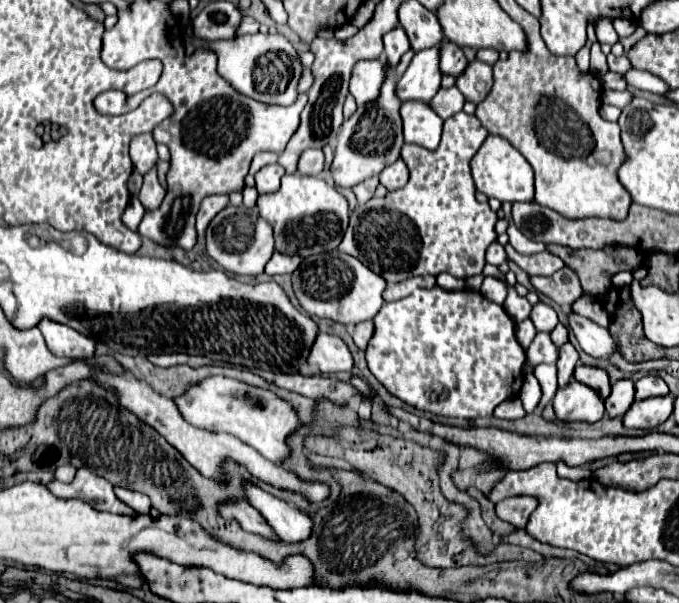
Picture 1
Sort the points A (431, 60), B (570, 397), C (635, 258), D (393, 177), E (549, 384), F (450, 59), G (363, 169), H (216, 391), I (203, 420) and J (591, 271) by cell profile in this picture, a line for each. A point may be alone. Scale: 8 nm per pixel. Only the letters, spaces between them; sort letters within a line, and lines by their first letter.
A
B
C J
D
E
F
G
H I

